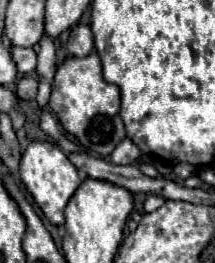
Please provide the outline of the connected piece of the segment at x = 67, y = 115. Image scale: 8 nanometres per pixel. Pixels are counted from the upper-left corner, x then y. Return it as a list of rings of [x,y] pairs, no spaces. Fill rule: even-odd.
[[[91,52],[83,58],[67,56],[63,60],[55,74],[49,108],[57,114],[61,126],[69,134],[73,134],[85,150],[95,150],[99,156],[109,156],[113,148],[125,138],[125,126],[119,114],[121,112],[119,88],[103,80],[97,52]]]

